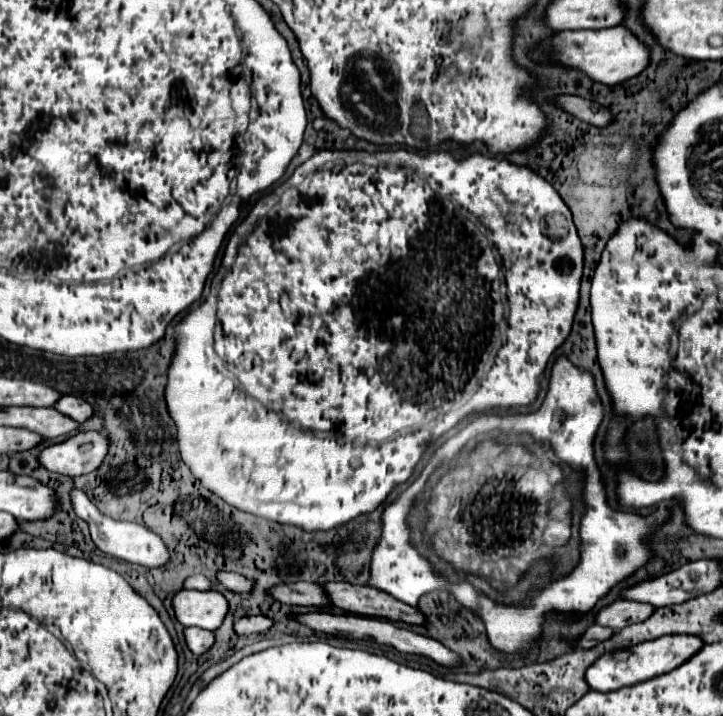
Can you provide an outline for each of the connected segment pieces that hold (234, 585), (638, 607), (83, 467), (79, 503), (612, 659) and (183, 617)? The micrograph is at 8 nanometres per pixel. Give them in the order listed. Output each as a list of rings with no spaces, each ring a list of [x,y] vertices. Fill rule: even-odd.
[[[218,573],[216,577],[226,589],[236,591],[236,593],[246,595],[246,593],[252,593],[252,589],[254,589],[254,583],[250,579],[246,579],[246,577],[242,577],[242,575],[238,575],[238,573]]]
[[[616,601],[608,607],[604,607],[598,615],[596,621],[598,625],[612,627],[614,631],[620,631],[628,625],[642,623],[646,617],[650,617],[656,611],[654,605],[650,603],[634,603],[634,601]]]
[[[80,431],[62,443],[40,453],[40,463],[54,473],[68,477],[92,473],[108,455],[110,439],[98,431]]]
[[[78,489],[72,491],[72,505],[74,505],[76,515],[82,517],[88,523],[92,541],[96,543],[96,547],[102,553],[108,553],[112,557],[118,557],[118,559],[124,559],[128,563],[136,563],[136,565],[142,565],[142,567],[148,567],[148,569],[164,567],[164,565],[170,563],[170,553],[168,553],[166,543],[156,533],[152,533],[150,529],[142,527],[140,523],[116,521],[116,519],[110,519],[108,515],[102,515],[96,509],[96,505],[88,499],[88,495],[84,491],[78,491]]]
[[[670,635],[670,637],[658,637],[658,639],[652,639],[652,641],[644,641],[640,645],[630,647],[628,651],[624,649],[624,651],[614,651],[614,653],[602,655],[586,671],[586,681],[592,689],[598,689],[598,691],[614,691],[614,689],[622,689],[622,687],[628,687],[628,685],[636,685],[640,681],[654,679],[654,677],[658,677],[666,671],[680,667],[694,653],[698,653],[702,647],[704,647],[702,639],[698,639],[694,635]]]
[[[184,589],[174,595],[174,613],[184,627],[216,631],[228,613],[228,599],[220,591]]]

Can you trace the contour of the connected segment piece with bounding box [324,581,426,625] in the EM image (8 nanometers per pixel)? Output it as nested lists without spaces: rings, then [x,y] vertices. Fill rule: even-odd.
[[[326,583],[330,601],[336,609],[364,615],[364,617],[384,617],[388,621],[400,621],[406,625],[424,625],[426,617],[418,611],[418,607],[406,605],[394,599],[390,593],[368,585],[352,585],[352,583]]]

